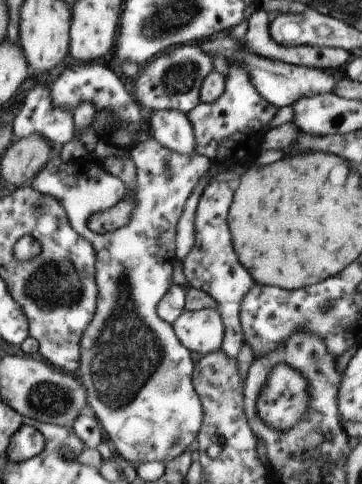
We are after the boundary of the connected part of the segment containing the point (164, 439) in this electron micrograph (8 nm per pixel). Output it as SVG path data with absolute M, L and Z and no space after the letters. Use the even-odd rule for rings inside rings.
M152 136L138 142L128 154L136 168L132 188L128 188L120 178L106 174L100 162L96 160L64 162L58 156L58 152L54 152L46 160L38 176L32 180L32 188L42 194L54 196L62 204L70 228L92 246L96 258L96 276L94 276L94 282L98 282L96 310L92 322L86 326L84 336L80 338L80 366L74 374L80 386L84 386L84 398L88 404L86 408L100 424L102 436L112 446L114 456L120 456L134 468L138 468L144 462L158 462L166 466L182 452L188 452L188 446L194 440L198 440L198 430L202 426L202 406L192 386L192 374L194 374L192 356L178 342L172 324L160 320L156 316L156 310L160 300L174 286L172 276L174 276L174 264L178 262L176 226L184 212L184 204L192 194L200 176L204 176L204 172L212 166L212 162L204 156L188 158L188 156L174 154L166 150L166 146L160 146ZM124 200L130 200L130 216L126 226L100 236L90 232L90 228L86 226L90 214L104 208L112 208Z

